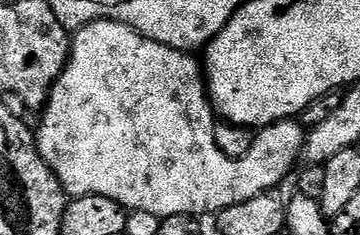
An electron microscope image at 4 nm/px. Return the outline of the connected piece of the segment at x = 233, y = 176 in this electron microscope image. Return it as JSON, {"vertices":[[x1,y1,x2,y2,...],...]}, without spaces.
{"vertices":[[89,22,86,26,78,27,70,43,70,58,66,62,64,72,56,80,56,84,50,90,50,98,41,111,42,123,36,126,36,145,42,153,42,158,54,169,62,187,72,196,83,194,95,194,96,196,108,196,108,200,116,200,127,211,152,212,157,218,171,218,177,214,189,214,191,216,203,216,202,214,217,215,227,210,229,206,240,204,244,200,252,200,256,196,273,191,286,178,286,173,294,166,298,153,303,153,306,144,307,131,303,123,298,120,277,122,274,126,268,126,257,131,252,152,243,158,229,158,220,152,216,144,214,128,216,125,216,111,210,101,203,67,193,53,176,48,168,48,164,44,156,44,156,40,148,40,140,32,128,28,122,22]]}

